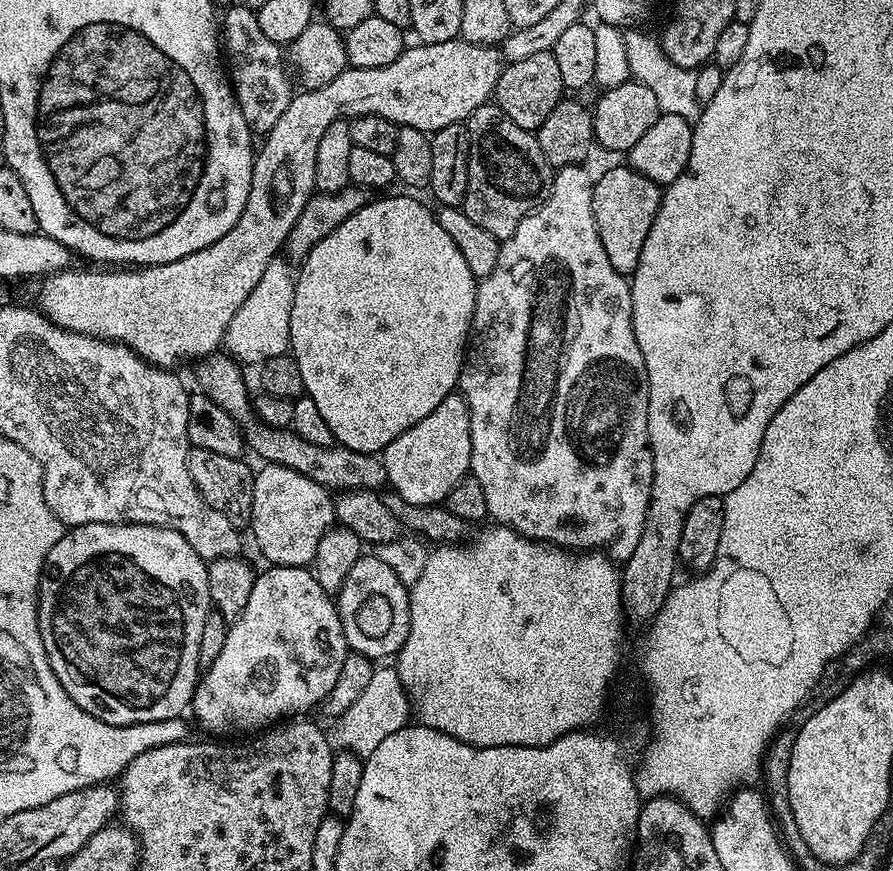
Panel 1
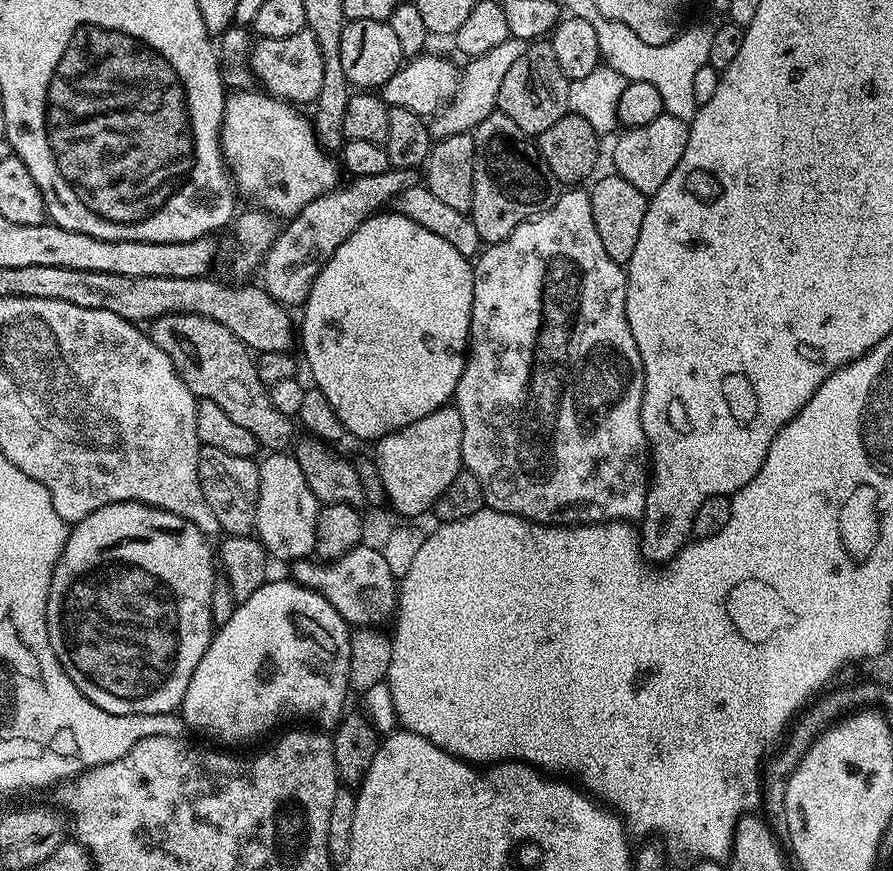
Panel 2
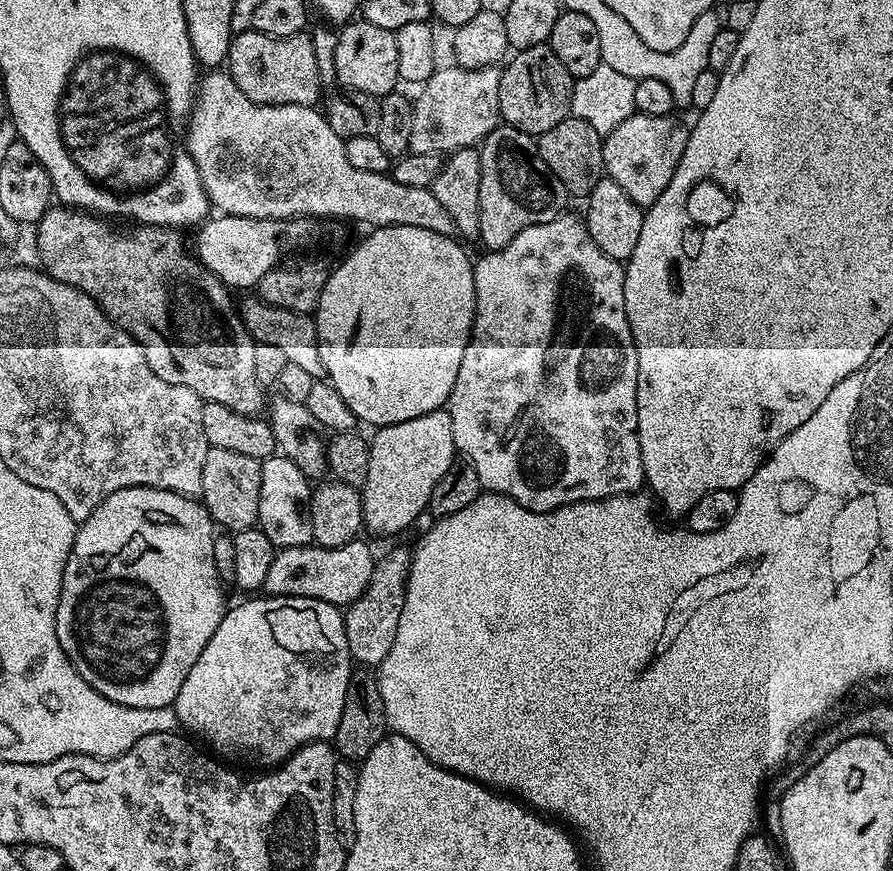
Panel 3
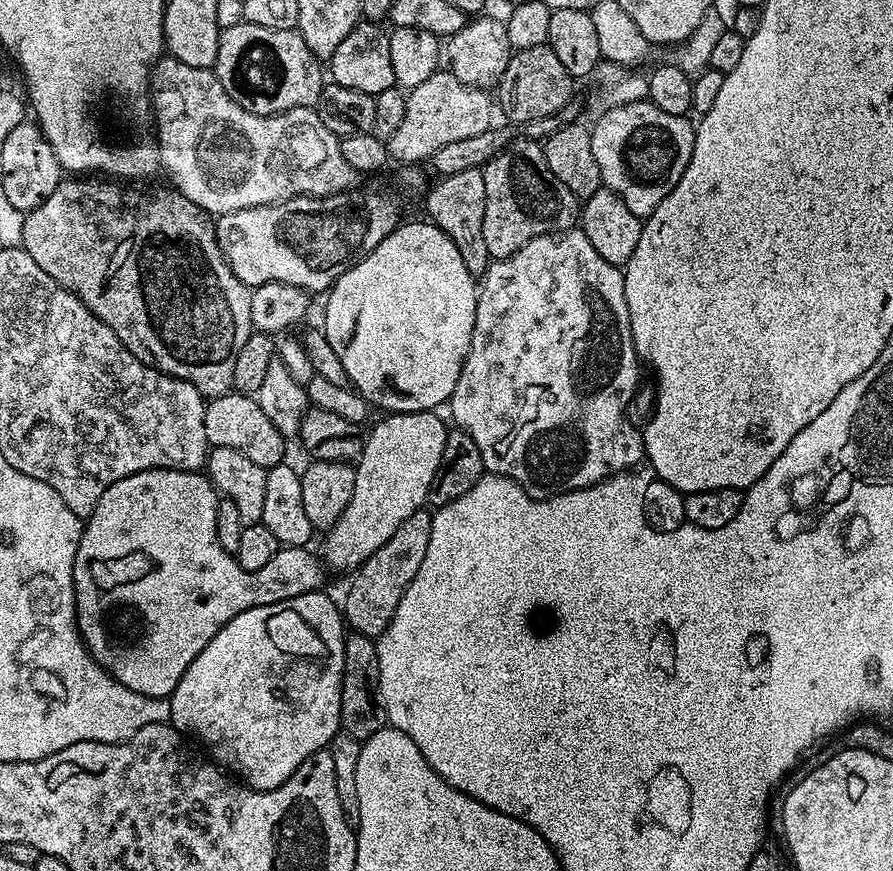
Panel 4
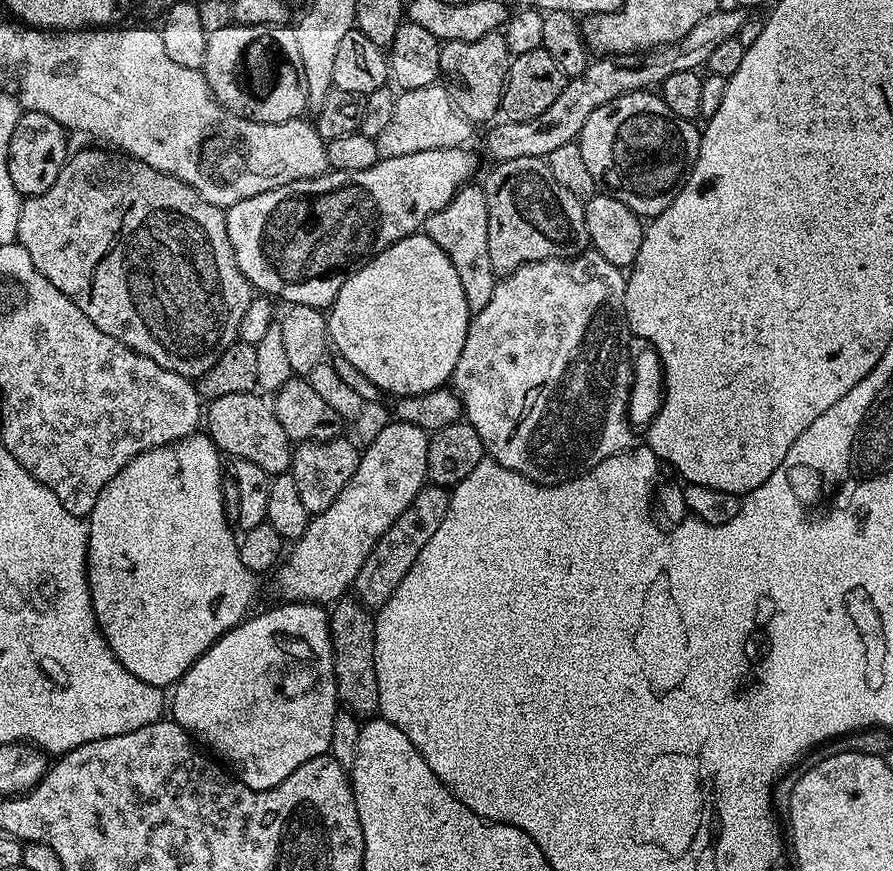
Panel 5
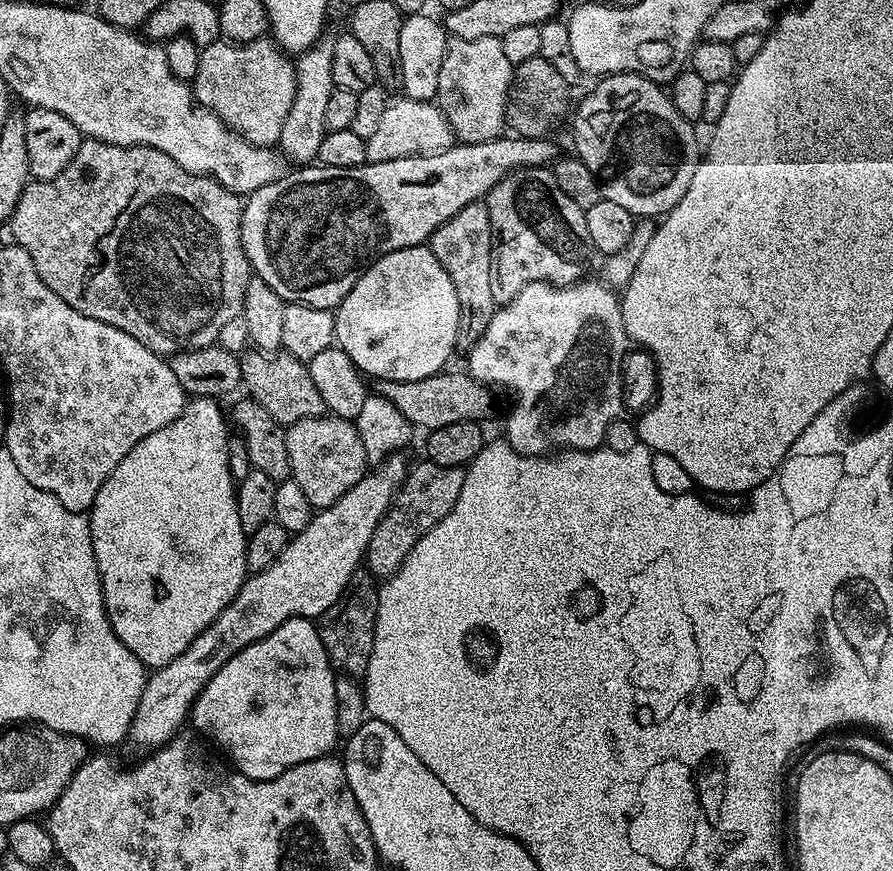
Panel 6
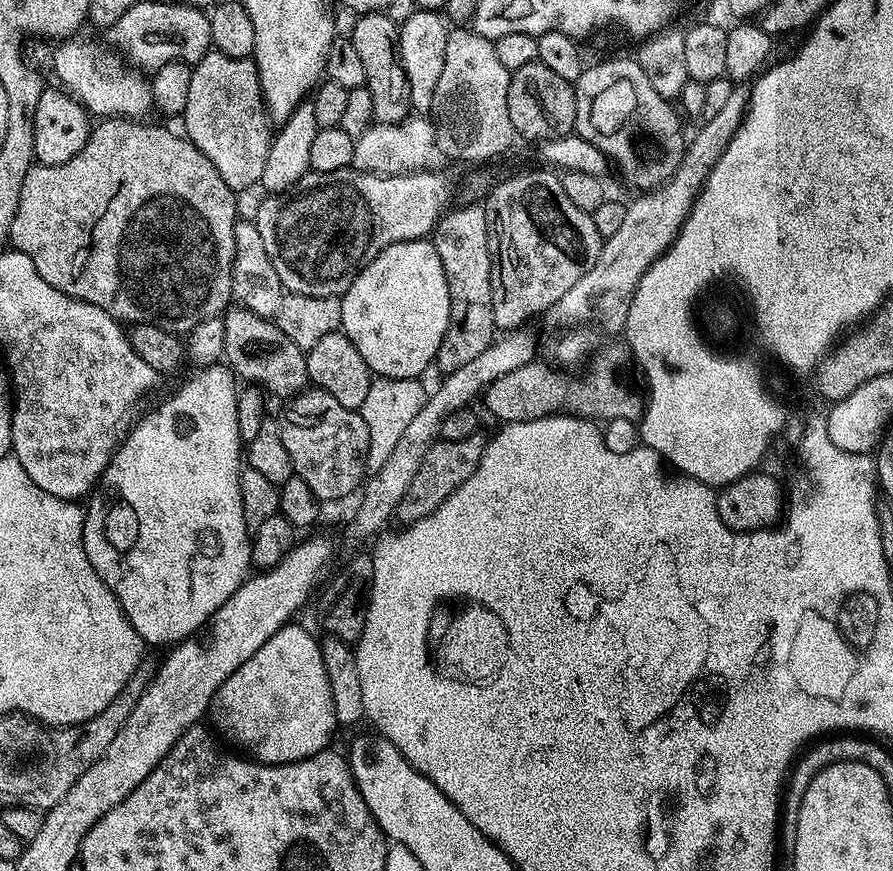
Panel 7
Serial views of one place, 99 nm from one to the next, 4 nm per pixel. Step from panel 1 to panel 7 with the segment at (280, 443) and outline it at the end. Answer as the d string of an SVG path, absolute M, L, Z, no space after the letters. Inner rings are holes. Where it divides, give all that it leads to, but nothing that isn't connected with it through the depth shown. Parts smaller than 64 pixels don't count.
M104 118L93 127L92 137L70 158L70 162L62 162L58 166L46 166L33 163L26 174L26 182L22 182L22 198L18 198L18 214L14 214L14 226L10 226L10 244L13 249L30 258L34 262L34 270L54 286L54 290L62 290L70 298L78 298L82 302L90 302L90 306L98 306L106 310L116 320L125 325L153 324L173 334L187 334L206 318L220 316L233 303L232 298L232 263L234 262L234 230L238 223L236 217L237 193L233 192L226 182L222 182L222 174L214 170L214 162L202 154L183 135L170 132L166 128L155 128L148 122L137 122L132 118Z

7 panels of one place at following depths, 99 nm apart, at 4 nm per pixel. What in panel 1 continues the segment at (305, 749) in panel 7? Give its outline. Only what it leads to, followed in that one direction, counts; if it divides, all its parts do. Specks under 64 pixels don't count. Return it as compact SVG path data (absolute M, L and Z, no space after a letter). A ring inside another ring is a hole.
M272 566L267 570L269 572L261 571L257 575L246 610L231 621L221 654L203 673L192 696L191 715L196 715L197 722L216 738L223 737L220 736L223 732L255 733L285 718L308 714L315 704L316 707L323 705L330 690L334 690L334 682L338 682L338 674L342 674L342 662L346 662L350 654L337 605L333 597L318 586L315 575L307 567Z

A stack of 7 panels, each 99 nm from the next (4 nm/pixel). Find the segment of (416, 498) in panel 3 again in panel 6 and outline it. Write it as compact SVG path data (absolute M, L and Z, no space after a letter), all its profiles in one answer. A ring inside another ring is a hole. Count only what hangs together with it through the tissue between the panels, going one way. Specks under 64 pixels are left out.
M393 454L385 457L349 492L342 494L342 498L338 498L338 502L334 502L329 508L319 509L313 515L310 526L306 526L306 530L295 533L289 539L286 550L282 550L282 554L278 554L274 566L266 566L266 570L251 573L238 590L238 594L230 602L230 606L226 606L222 610L222 614L218 614L218 618L214 618L211 626L202 630L202 634L198 634L198 638L194 638L194 642L190 642L187 650L178 654L178 658L174 658L174 662L155 669L145 679L142 698L138 698L138 710L134 710L132 725L127 734L129 741L133 740L134 743L148 748L144 750L155 750L161 745L167 744L183 729L180 727L189 719L192 703L206 682L238 650L266 638L266 634L278 630L278 626L282 626L282 622L293 620L296 616L319 618L326 610L330 610L330 606L334 606L334 602L338 602L342 590L346 590L350 578L361 567L368 551L368 543L378 522L391 506L392 499L396 497L401 484L404 483L404 477L408 475L409 461L404 461L400 456L402 455Z

